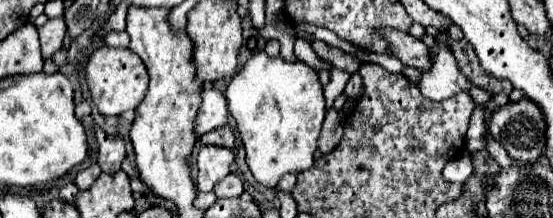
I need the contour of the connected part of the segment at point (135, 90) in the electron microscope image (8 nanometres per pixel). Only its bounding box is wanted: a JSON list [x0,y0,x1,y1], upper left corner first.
[88,46,148,116]

